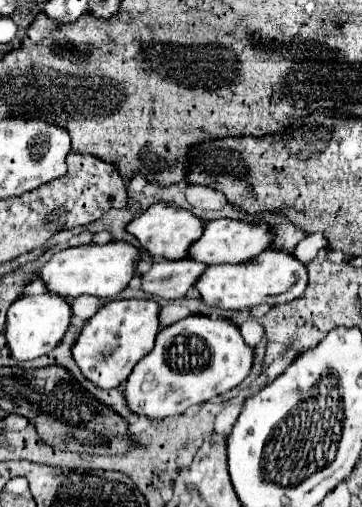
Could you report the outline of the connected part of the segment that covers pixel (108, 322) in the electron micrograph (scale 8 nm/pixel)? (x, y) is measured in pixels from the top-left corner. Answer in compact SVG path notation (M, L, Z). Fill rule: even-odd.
M118 299L98 309L98 313L84 325L72 355L82 373L102 389L120 387L134 365L146 357L154 347L154 337L160 329L160 305L154 299Z

